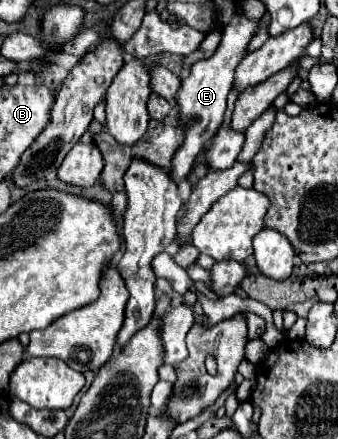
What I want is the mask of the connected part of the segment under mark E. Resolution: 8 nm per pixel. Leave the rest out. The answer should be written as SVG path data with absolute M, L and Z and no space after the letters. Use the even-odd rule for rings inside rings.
M235 16L229 22L229 26L225 26L221 44L217 46L215 54L207 60L199 60L197 64L193 64L191 74L183 80L181 90L177 92L177 104L179 104L181 120L187 122L193 116L195 124L191 124L187 128L187 138L183 142L183 146L177 150L177 154L173 156L173 166L171 166L169 174L173 174L175 182L181 182L189 176L197 156L201 154L201 150L205 146L211 144L211 138L221 128L223 114L225 114L225 108L227 108L227 94L233 88L233 80L235 80L235 68L247 56L247 44L259 32L259 26L261 26L261 20L249 20L245 16Z

